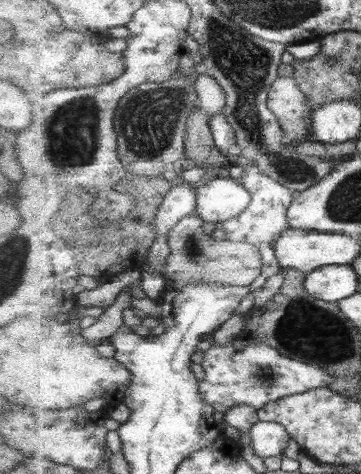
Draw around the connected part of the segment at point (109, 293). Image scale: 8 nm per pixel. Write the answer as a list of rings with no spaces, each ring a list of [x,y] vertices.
[[[131,267],[124,272],[116,274],[110,281],[92,290],[82,290],[77,295],[77,305],[86,308],[94,306],[102,309],[110,307],[110,305],[114,305],[115,297],[120,295],[120,291],[124,287],[134,286],[140,279],[140,267]]]

